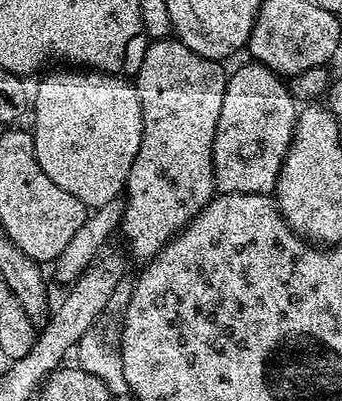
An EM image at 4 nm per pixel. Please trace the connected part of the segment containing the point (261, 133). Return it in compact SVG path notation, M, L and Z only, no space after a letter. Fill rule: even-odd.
M248 61L245 67L228 75L226 93L222 97L222 113L218 113L218 125L212 142L212 164L217 192L225 195L272 195L284 164L288 147L292 143L292 131L296 127L298 100L288 91L288 84L275 71L261 63Z

